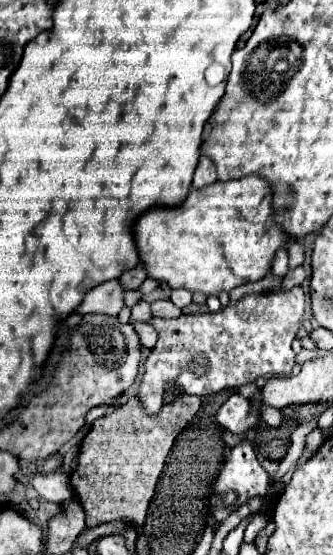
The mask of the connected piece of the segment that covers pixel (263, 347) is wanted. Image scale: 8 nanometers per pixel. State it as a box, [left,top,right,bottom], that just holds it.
[137,287,305,415]

